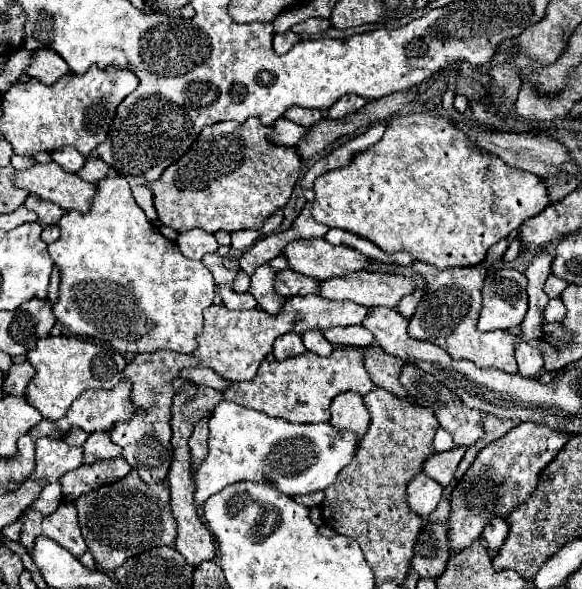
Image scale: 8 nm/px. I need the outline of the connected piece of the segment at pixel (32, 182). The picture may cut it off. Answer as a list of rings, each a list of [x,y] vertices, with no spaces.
[[[35,163],[25,171],[17,171],[17,187],[57,203],[65,211],[89,213],[97,183],[81,181],[77,175],[61,171],[57,163]]]

